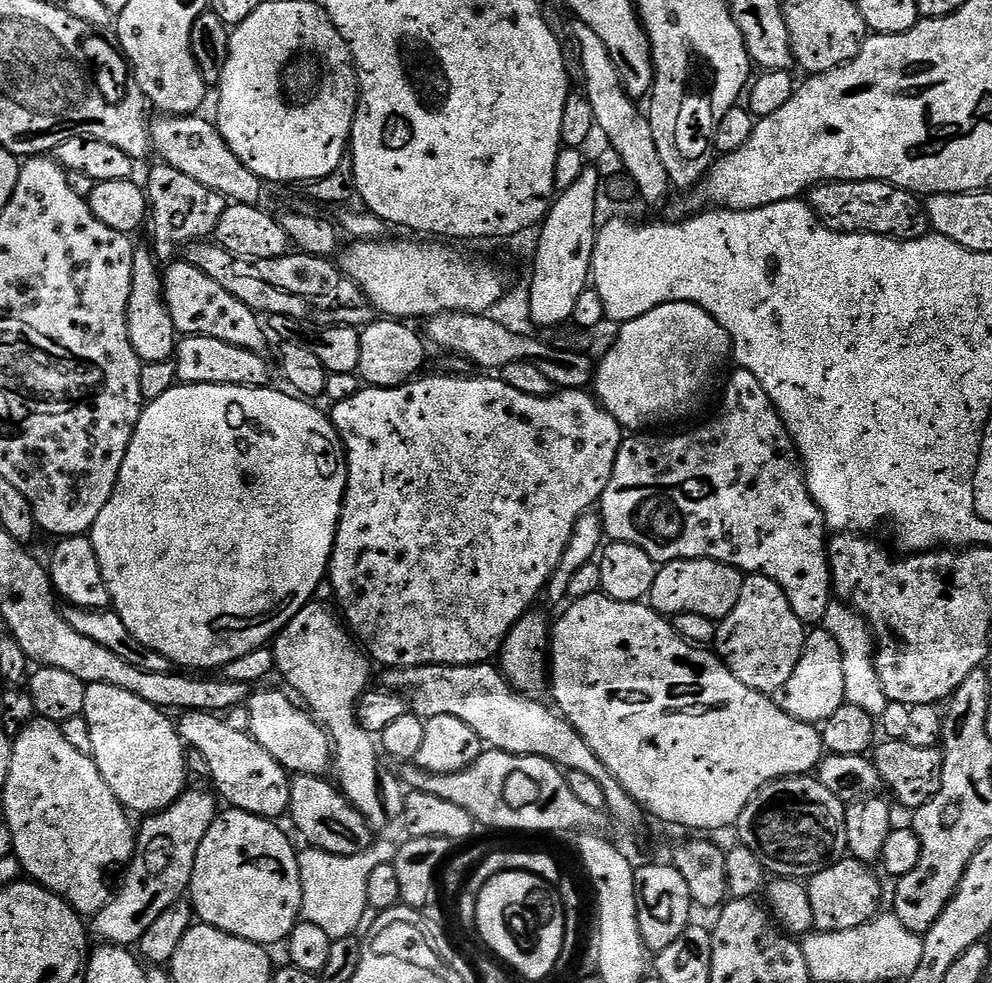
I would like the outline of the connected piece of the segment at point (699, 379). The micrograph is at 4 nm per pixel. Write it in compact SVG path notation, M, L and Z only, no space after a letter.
M670 302L642 314L642 318L625 320L619 325L620 333L594 368L594 395L624 430L652 430L655 424L668 424L671 420L684 420L704 404L712 379L724 363L729 363L732 343L706 310L687 302Z

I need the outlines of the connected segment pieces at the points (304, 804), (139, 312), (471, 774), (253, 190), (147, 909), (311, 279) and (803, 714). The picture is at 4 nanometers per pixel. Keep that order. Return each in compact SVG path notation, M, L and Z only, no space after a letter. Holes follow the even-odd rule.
M293 775L291 782L288 812L292 816L293 826L304 835L305 845L320 848L332 855L360 855L366 852L374 841L374 829L331 779Z
M143 246L137 247L134 254L134 274L128 303L128 333L130 346L134 346L134 354L138 354L141 362L166 362L175 357L178 333L164 304L162 268L155 255L149 249L147 252Z
M484 750L476 761L466 766L466 770L458 770L454 774L427 772L414 762L401 763L399 768L398 779L405 789L461 807L480 826L485 824L488 828L505 828L508 832L572 832L575 828L600 830L604 820L606 821L604 812L582 806L582 802L578 802L578 798L574 798L574 793L570 791L567 775L541 756L519 756L509 752Z
M157 115L148 126L148 139L153 153L157 152L163 163L174 166L174 170L182 170L189 178L202 182L202 186L210 186L210 190L220 192L225 201L237 204L263 205L265 181L248 169L244 163L230 150L230 146L222 138L220 129L211 119L203 120L203 115L166 116Z
M184 791L169 808L163 808L158 813L149 815L144 825L139 825L136 833L136 852L115 889L112 900L102 911L97 912L90 920L90 932L97 941L115 945L139 945L142 934L150 930L150 926L167 910L174 906L189 891L192 882L192 871L198 854L198 846L202 846L202 838L206 838L206 830L215 822L218 815L218 800L211 791Z
M197 242L197 243L195 243L195 244L189 244L188 247L187 247L187 249L186 249L186 259L187 259L187 261L188 261L189 264L193 264L194 267L196 267L198 270L202 270L202 274L206 274L206 275L209 276L210 278L214 278L214 282L218 282L218 286L222 286L222 290L226 290L226 291L229 292L230 294L234 294L235 296L240 297L241 300L251 301L251 300L253 299L253 297L252 297L252 280L251 280L251 276L253 276L253 278L256 279L258 283L264 284L264 285L261 286L260 289L257 290L257 292L256 292L257 298L260 299L262 303L264 303L264 304L269 304L269 306L272 307L272 310L279 309L279 308L276 308L276 307L279 306L279 304L284 304L284 303L287 302L288 296L287 296L287 294L284 293L284 292L290 291L291 288L300 288L300 287L303 286L303 284L305 284L305 286L308 287L308 296L309 296L310 299L312 299L312 304L313 304L313 306L316 307L316 308L320 308L320 307L322 307L323 304L324 304L325 310L328 311L328 320L327 320L327 323L328 323L329 325L332 325L332 326L343 326L343 327L345 327L345 328L358 328L358 329L363 329L364 325L370 324L370 323L372 323L373 320L377 319L378 313L377 313L376 309L372 307L372 303L369 302L369 300L366 298L366 294L364 293L364 291L362 291L362 290L360 289L360 287L359 287L355 282L353 282L352 280L349 280L349 279L345 278L343 275L338 274L337 269L336 269L335 267L333 267L333 265L332 265L332 268L333 268L333 269L332 269L331 266L328 265L328 264L331 264L331 263L329 263L329 261L328 261L327 259L324 259L324 258L312 258L312 259L309 259L309 260L307 261L307 263L308 263L308 277L306 277L305 280L304 280L304 263L306 263L305 257L304 257L303 255L300 255L300 254L295 254L296 256L292 256L292 255L293 255L293 254L285 254L285 255L279 257L279 259L275 259L275 260L261 260L261 261L259 261L259 263L256 263L256 262L248 263L248 262L242 262L239 256L235 256L234 254L230 254L229 252L226 251L225 248L221 248L220 245L217 244L217 243L215 243L215 242ZM272 276L280 276L280 280L281 280L280 288L281 288L281 290L284 291L284 292L276 293L275 290L272 289L272 287L274 287L275 284L276 284L276 280L275 280L275 278L272 277Z
M816 626L805 635L804 653L798 658L798 666L794 666L794 674L774 693L776 705L790 718L801 720L807 724L823 725L825 720L845 704L846 673L842 670L842 650L834 638L823 626Z

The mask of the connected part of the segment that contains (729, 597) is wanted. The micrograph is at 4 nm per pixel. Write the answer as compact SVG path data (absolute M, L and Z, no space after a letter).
M675 560L659 565L654 586L650 586L646 600L653 610L665 618L678 614L702 614L717 622L723 620L734 606L738 606L738 594L742 594L745 573L739 568L717 560Z

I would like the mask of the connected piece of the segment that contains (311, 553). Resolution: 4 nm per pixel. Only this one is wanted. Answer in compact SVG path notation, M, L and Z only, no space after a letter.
M177 383L175 388L166 390L166 394L162 394L162 398L147 401L146 407L140 413L140 420L136 424L130 446L126 450L126 458L120 467L114 490L110 494L106 506L102 506L102 514L98 514L98 518L92 527L90 535L94 546L94 554L98 554L98 566L102 566L102 578L106 578L106 590L110 590L111 611L116 612L118 618L122 618L126 630L130 630L130 634L134 634L134 638L138 638L138 642L142 642L142 646L146 646L150 650L158 650L158 654L166 657L169 665L175 666L177 669L204 670L200 668L216 668L216 670L220 670L223 669L224 665L234 662L234 658L242 658L254 650L265 647L269 641L279 636L281 630L290 622L290 618L294 618L294 614L298 614L298 610L302 610L308 604L313 603L315 596L312 595L319 590L320 583L322 585L325 583L328 575L328 563L332 561L332 547L336 541L336 528L340 524L340 511L344 505L344 491L348 485L346 469L342 459L342 445L340 436L336 432L336 427L332 425L331 419L325 413L323 416L316 409L317 405L315 403L309 402L291 391L283 391L279 392L275 386L243 388L233 384Z

